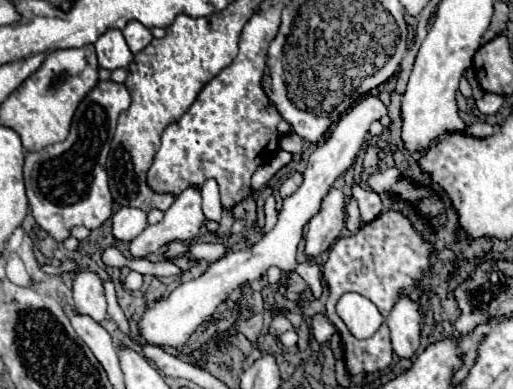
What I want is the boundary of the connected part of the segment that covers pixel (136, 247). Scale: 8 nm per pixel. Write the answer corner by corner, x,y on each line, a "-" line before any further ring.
186,188
180,196
176,196
174,204
166,210
166,216
160,224
146,226
140,236
136,236
128,252
134,258
144,258
156,254
170,240
192,240
196,238
204,214
202,214
202,198
196,188

